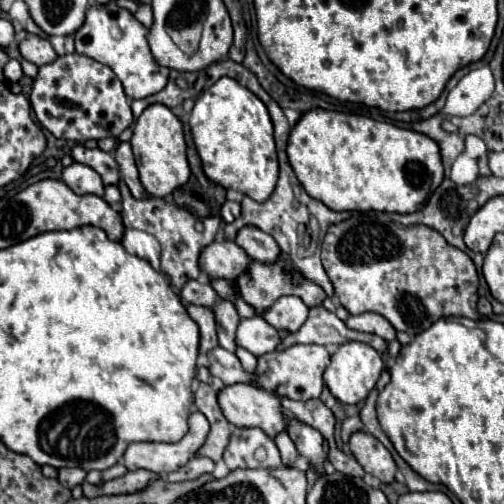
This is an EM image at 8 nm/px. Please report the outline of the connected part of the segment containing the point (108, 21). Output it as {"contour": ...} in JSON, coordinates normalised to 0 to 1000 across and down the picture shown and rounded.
{"contour":[[[226,2],[210,14],[183,10],[171,26],[171,42],[147,65],[147,81],[151,105],[183,113],[187,121],[214,129],[230,145],[258,196],[286,196],[302,185],[313,185],[333,165],[337,141],[310,125],[294,89],[294,58],[274,38],[266,38],[262,26],[238,18]]]}

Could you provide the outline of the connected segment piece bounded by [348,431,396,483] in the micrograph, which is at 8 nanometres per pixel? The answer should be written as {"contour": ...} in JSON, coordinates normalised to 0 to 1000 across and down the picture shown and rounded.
{"contour":[[[710,855],[694,867],[694,895],[706,907],[706,915],[718,923],[718,931],[734,942],[742,942],[746,950],[754,950],[758,958],[778,958],[782,954],[782,938],[786,938],[786,919],[774,903],[774,895],[746,875],[746,867],[738,867],[734,859]]]}

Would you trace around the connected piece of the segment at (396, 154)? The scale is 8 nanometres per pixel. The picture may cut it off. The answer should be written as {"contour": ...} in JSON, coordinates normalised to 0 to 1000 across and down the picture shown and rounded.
{"contour":[[[643,216],[603,224],[579,252],[571,315],[607,383],[659,419],[825,423],[881,355],[873,292],[849,268]]]}

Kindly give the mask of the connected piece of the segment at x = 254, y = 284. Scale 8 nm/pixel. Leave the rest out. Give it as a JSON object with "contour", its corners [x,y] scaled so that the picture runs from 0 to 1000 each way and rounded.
{"contour":[[[556,502],[552,518],[548,522],[520,522],[520,518],[496,518],[492,534],[468,554],[468,565],[472,565],[472,581],[476,589],[496,601],[512,625],[524,621],[524,613],[532,613],[548,593],[563,589],[563,585],[583,585],[583,589],[595,589],[611,609],[631,609],[643,593],[647,593],[647,581],[635,565],[627,565],[623,558],[607,554],[587,530],[579,530],[575,514],[567,510],[567,502]]]}

